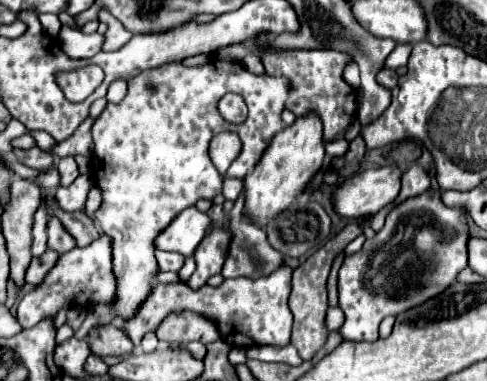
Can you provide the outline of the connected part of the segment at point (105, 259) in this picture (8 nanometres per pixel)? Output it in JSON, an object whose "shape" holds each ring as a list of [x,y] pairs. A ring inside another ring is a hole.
{"shape":[[[102,233],[88,247],[68,251],[60,259],[60,263],[48,273],[48,279],[44,279],[44,283],[18,301],[16,317],[22,327],[34,327],[40,319],[44,319],[44,315],[54,317],[64,303],[90,309],[96,303],[112,301],[114,293],[116,293],[116,277],[112,269],[112,239]]]}

